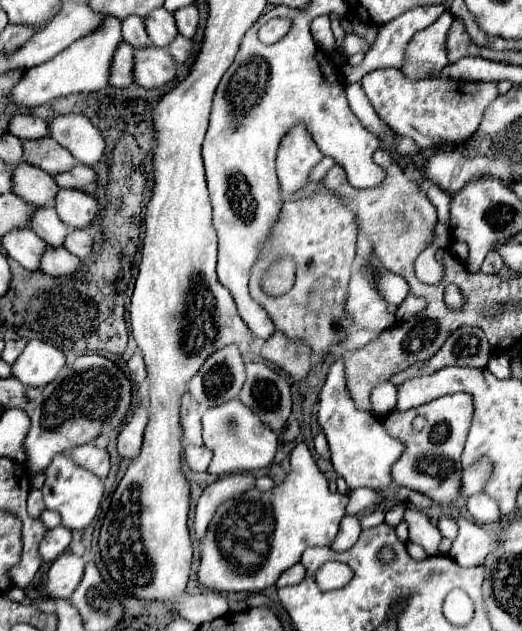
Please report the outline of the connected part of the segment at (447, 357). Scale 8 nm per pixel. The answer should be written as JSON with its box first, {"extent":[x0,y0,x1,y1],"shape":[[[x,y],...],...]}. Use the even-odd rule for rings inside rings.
{"extent":[391,326,491,386],"shape":[[[461,326],[455,330],[447,342],[441,346],[441,350],[425,360],[419,362],[417,366],[411,366],[409,370],[403,370],[401,374],[395,374],[391,382],[395,386],[401,386],[403,382],[423,376],[423,374],[433,374],[441,370],[443,366],[475,366],[475,368],[485,368],[491,358],[491,346],[485,338],[485,332],[481,328],[473,326]]]}

